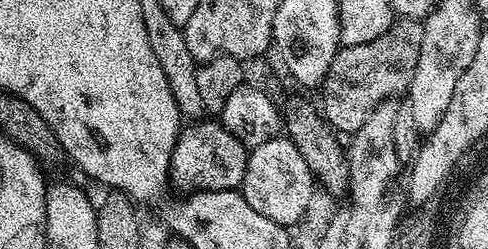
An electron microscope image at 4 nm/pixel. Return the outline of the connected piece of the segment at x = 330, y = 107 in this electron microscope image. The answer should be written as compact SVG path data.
M396 19L385 35L371 43L342 46L333 63L329 63L329 71L321 86L323 120L340 134L350 135L358 131L377 106L395 99L391 97L398 93L399 96L406 94L413 71L417 71L417 59L421 59L422 38L423 27L418 20Z

